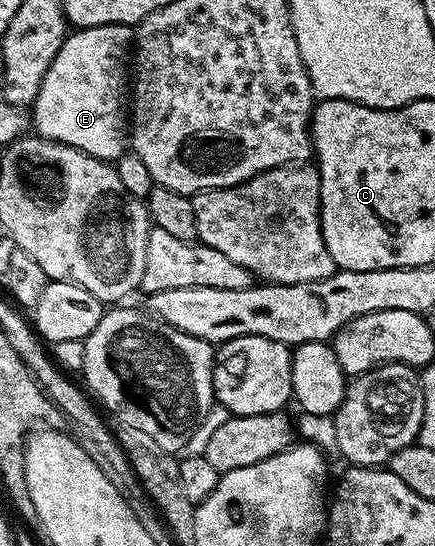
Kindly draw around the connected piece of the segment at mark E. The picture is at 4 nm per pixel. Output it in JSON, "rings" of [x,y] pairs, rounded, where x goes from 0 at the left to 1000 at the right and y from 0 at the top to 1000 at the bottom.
{"rings":[[[294,44],[184,51],[154,64],[74,192],[74,234],[94,255],[182,271],[246,297],[267,297],[285,284],[294,271],[294,205],[280,200],[280,189],[294,183],[290,115],[303,110],[310,64]]]}

